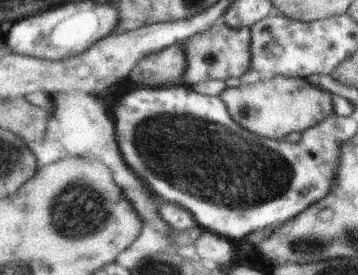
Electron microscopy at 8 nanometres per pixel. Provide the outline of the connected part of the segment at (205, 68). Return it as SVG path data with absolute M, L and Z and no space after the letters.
M220 18L213 24L213 28L198 33L196 37L189 38L182 46L185 46L189 62L183 83L193 88L199 82L214 80L228 80L228 78L241 76L246 72L251 61L251 28L232 28Z

